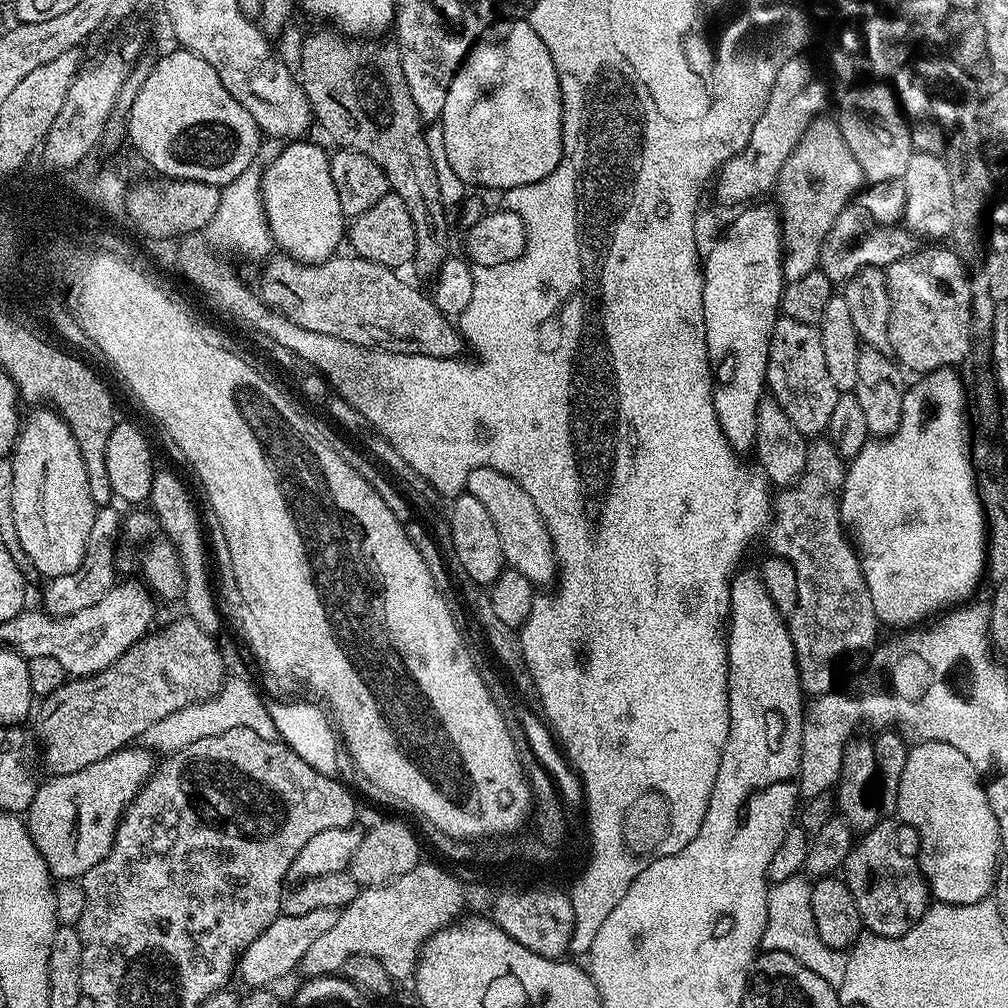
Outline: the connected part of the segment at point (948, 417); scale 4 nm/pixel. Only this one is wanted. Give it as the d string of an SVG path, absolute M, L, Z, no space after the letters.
M955 367L939 368L927 373L916 385L909 387L902 398L902 418L898 430L883 438L869 438L858 454L849 459L844 474L844 484L840 487L840 520L844 524L847 539L851 540L856 555L860 558L862 574L870 590L870 602L874 602L877 621L881 625L904 626L939 610L960 606L969 599L968 595L980 584L980 575L986 572L986 513L980 501L978 472L972 462L973 441L968 441L968 404L964 401L964 384Z

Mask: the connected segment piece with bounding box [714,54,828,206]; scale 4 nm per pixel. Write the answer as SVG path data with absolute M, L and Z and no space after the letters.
M797 54L780 65L778 74L774 78L774 86L770 90L770 98L758 122L754 122L754 130L750 130L750 142L746 142L742 151L732 153L732 157L724 161L715 173L716 196L722 203L744 206L763 197L760 196L763 192L771 193L776 187L776 176L782 170L782 166L786 166L786 158L794 154L794 146L798 146L802 134L808 129L814 117L821 115L827 109L824 107L828 104L828 76L824 73L822 65L811 64L810 61L803 60L804 58L803 55Z

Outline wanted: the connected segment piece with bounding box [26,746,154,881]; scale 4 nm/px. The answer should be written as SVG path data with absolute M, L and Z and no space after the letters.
M129 746L102 758L102 762L94 762L94 766L74 770L74 774L49 775L48 781L45 784L43 781L37 787L34 802L30 802L26 813L28 833L36 849L44 855L48 871L57 881L82 877L91 868L98 866L102 858L106 858L106 854L112 849L116 827L120 825L120 819L123 818L128 803L137 796L141 786L150 779L153 771L153 753L143 746Z

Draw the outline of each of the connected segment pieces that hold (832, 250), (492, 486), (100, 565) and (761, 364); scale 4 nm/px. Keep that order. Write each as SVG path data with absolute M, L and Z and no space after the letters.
M853 202L834 218L826 242L822 242L819 267L833 282L850 279L863 268L887 269L889 264L906 258L914 250L914 237L907 227L880 224L866 211L863 203Z
M473 467L471 471L467 495L478 498L478 502L486 506L490 518L494 518L507 567L518 570L518 574L526 574L534 586L551 585L558 575L556 553L552 551L552 539L544 519L538 514L534 502L530 502L530 494L526 494L526 490L522 490L522 486L518 486L518 482L511 480L504 472L478 467Z
M115 507L97 508L94 514L94 526L90 526L90 538L86 542L86 554L84 561L78 572L71 572L65 576L58 576L47 581L48 589L44 592L44 604L48 615L57 618L63 618L70 614L76 614L78 610L82 610L86 606L94 606L94 602L99 602L100 599L106 598L106 594L117 583L116 577L116 536L122 532L122 516L121 513L115 512Z
M756 202L737 211L740 213L737 214L736 221L729 228L727 225L723 229L722 235L707 250L702 260L704 341L708 351L708 367L712 373L714 414L722 426L722 434L737 454L751 453L756 447L755 427L758 425L758 408L760 401L766 396L768 351L772 331L781 315L780 299L786 283L780 261L784 257L784 249L780 242L780 213L771 203L770 205L760 203L764 202Z

